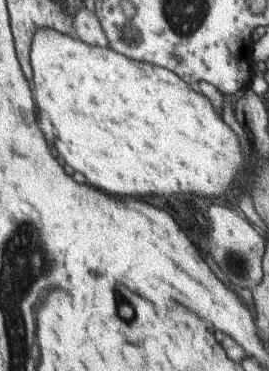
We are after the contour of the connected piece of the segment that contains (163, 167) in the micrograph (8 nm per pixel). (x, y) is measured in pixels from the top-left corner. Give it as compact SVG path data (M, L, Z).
M42 27L35 32L33 40L31 40L30 55L33 81L35 81L33 95L37 101L37 111L39 111L39 115L43 115L45 119L51 121L53 129L57 129L57 137L53 141L53 147L59 153L59 157L69 167L83 173L91 185L105 189L109 193L119 193L123 197L127 195L165 195L165 197L197 195L197 197L223 197L223 199L229 197L229 191L239 187L239 181L243 179L243 175L246 173L244 167L249 167L249 163L252 163L251 155L246 156L243 153L237 133L225 123L222 114L214 108L212 101L199 92L195 86L183 81L177 74L152 63L131 59L113 51L110 47L89 45L77 37L65 35L50 27Z

